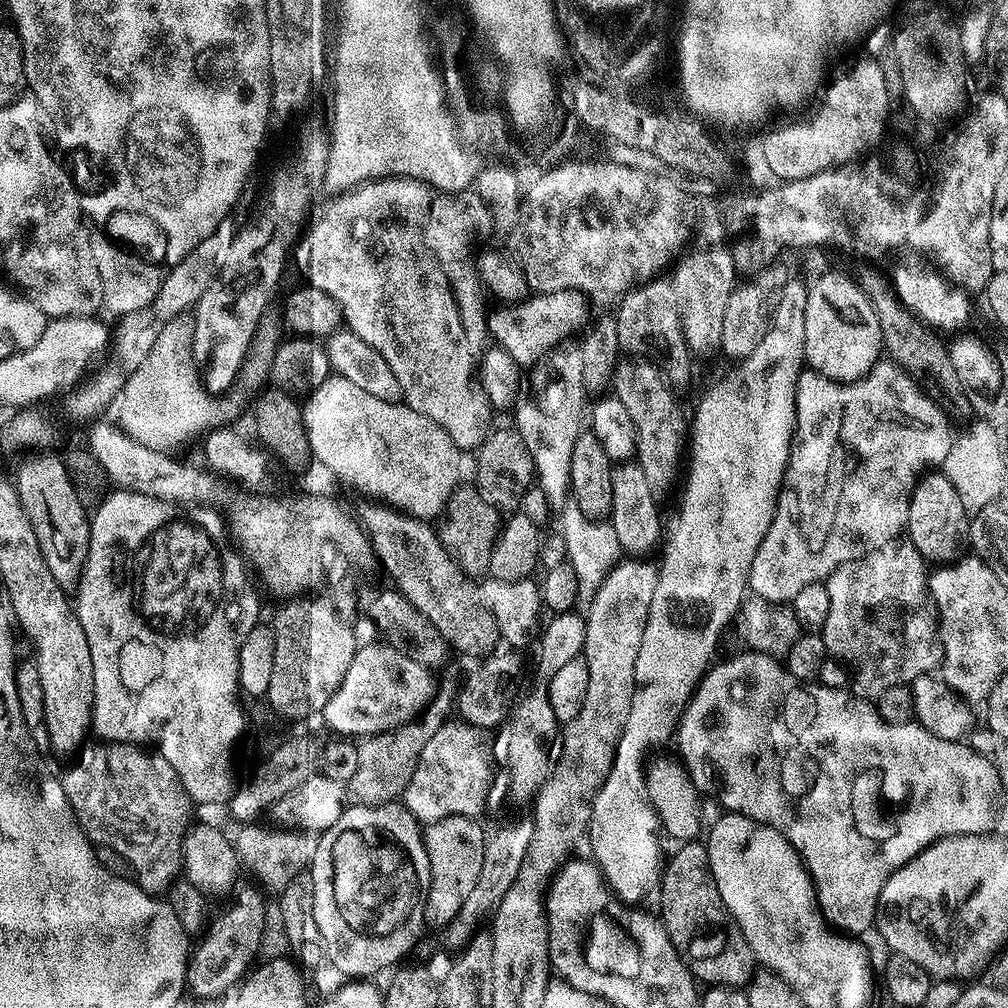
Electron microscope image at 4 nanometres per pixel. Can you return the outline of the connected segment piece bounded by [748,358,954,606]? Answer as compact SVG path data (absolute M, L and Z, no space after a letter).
M891 359L879 361L878 373L869 374L855 384L839 384L836 380L826 378L811 370L800 373L796 383L796 431L792 434L792 449L788 455L788 465L784 471L784 483L780 486L780 495L776 497L774 518L770 522L770 530L766 530L766 538L762 538L762 546L758 546L758 554L754 554L754 562L748 571L748 587L751 595L761 596L768 604L787 605L798 594L811 584L827 581L828 575L838 566L846 562L854 562L882 546L893 543L908 527L908 511L912 491L921 476L937 466L943 465L946 454L950 454L950 446L954 439L952 424L948 416L919 388L917 381L909 376L898 364Z

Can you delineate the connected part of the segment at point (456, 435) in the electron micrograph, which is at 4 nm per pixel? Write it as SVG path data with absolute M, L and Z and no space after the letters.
M385 178L383 180L369 180L366 184L359 184L358 187L350 189L348 192L339 193L324 208L324 213L313 219L307 225L306 231L301 235L294 248L294 264L300 267L300 272L305 276L307 283L313 288L324 292L332 298L340 308L340 315L347 331L352 332L366 342L370 347L382 354L386 358L386 366L394 370L394 378L398 378L398 386L402 386L402 400L409 408L418 410L418 414L426 414L430 422L442 426L446 434L454 442L454 446L461 450L475 450L483 444L484 439L488 437L494 409L486 398L484 387L480 385L478 369L480 361L483 360L486 349L490 344L488 335L488 319L486 317L486 307L480 301L480 292L482 293L482 281L480 273L476 271L476 261L474 251L472 252L472 243L476 240L476 231L483 226L484 220L489 219L488 212L481 209L480 204L475 201L457 201L453 196L448 196L425 184L422 180L415 178Z

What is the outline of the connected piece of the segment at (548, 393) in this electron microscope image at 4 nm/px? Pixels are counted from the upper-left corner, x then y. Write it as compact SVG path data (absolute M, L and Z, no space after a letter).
M553 351L547 359L531 369L532 393L529 396L527 393L514 409L514 427L522 442L526 442L526 450L530 450L536 467L535 483L546 496L552 510L563 509L570 499L570 454L582 431L580 419L586 416L582 358L579 351L564 351Z

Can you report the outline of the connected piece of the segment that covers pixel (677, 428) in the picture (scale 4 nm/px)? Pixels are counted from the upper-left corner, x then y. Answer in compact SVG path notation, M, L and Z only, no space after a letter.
M628 358L617 363L611 391L620 399L622 406L626 406L630 422L634 422L635 459L642 474L646 474L646 482L650 482L653 493L661 494L671 486L680 468L680 455L686 452L686 418L684 422L684 416L676 405L677 393L653 361L639 358Z

